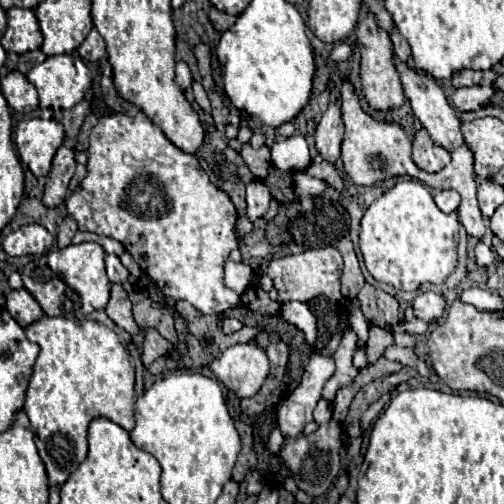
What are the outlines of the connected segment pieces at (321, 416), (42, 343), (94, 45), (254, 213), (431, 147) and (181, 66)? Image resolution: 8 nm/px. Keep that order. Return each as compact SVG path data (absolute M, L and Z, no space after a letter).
M321 400L321 402L317 404L315 412L313 412L313 420L315 420L317 424L325 424L325 422L329 422L329 420L331 420L331 402Z
M43 316L39 322L27 326L25 334L31 342L39 344L41 352L33 366L33 374L29 376L23 410L27 412L31 420L31 428L37 436L35 442L47 470L49 488L63 486L67 482L67 476L71 476L71 472L75 472L75 468L79 468L79 464L87 458L87 448L89 448L87 428L95 418L107 418L119 424L127 432L135 428L135 418L133 418L135 370L129 362L127 350L119 342L119 336L111 328L99 322L91 322L91 320L81 322L81 320Z
M93 28L93 30L89 32L89 36L85 38L85 42L77 48L77 52L79 52L79 56L81 56L85 62L97 62L97 60L101 60L101 58L107 54L107 50L105 50L105 40L103 40L101 34Z
M255 180L247 186L247 218L251 222L259 220L267 212L269 202L271 202L271 194L263 182Z
M419 130L413 138L413 162L425 172L439 172L447 166L447 150L431 140L427 130Z
M177 62L177 68L175 68L175 84L185 92L191 88L193 80L191 80L191 72L187 68L185 62Z

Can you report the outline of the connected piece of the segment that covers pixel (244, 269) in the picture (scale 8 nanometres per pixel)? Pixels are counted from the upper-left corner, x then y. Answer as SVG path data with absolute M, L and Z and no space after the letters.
M231 258L225 262L225 286L235 290L237 294L245 292L245 288L251 282L251 276L253 276L253 270L249 264L235 262Z

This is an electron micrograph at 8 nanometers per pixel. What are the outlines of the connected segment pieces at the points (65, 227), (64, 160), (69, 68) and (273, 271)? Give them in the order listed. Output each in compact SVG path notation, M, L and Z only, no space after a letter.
M67 216L67 218L61 222L61 226L57 228L57 244L59 244L59 248L69 246L75 232L77 232L77 224L75 224L75 220L73 220L71 216Z
M61 146L53 158L53 168L47 176L47 184L43 192L43 204L47 208L57 208L65 200L65 192L73 172L75 172L73 150L67 146Z
M55 54L33 66L27 80L39 92L39 108L73 108L91 86L89 68L75 54Z
M333 246L325 248L311 248L295 254L295 256L285 256L271 260L267 274L273 278L273 284L279 292L277 302L289 302L289 300L299 300L299 302L309 302L315 296L327 296L333 302L341 300L341 290L339 290L339 276L341 276L343 260L339 250Z

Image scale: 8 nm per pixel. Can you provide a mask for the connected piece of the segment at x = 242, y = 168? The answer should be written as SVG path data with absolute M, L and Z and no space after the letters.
M211 126L205 134L205 142L197 152L199 166L207 172L211 184L227 192L233 200L237 214L245 216L245 186L255 180L251 170L239 152L229 148L225 132Z

